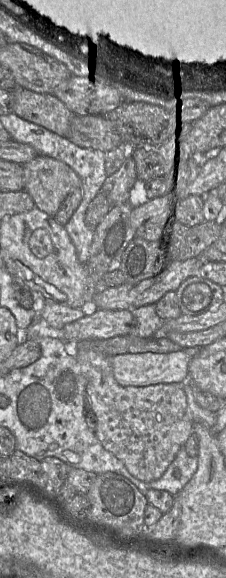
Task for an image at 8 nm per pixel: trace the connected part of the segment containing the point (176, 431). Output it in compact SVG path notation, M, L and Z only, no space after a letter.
M74 344L72 350L87 378L87 395L91 410L96 417L95 435L100 443L122 461L127 470L137 479L143 482L159 479L193 433L194 422L182 383L122 386L114 377L110 357L90 348L78 348L78 344Z

